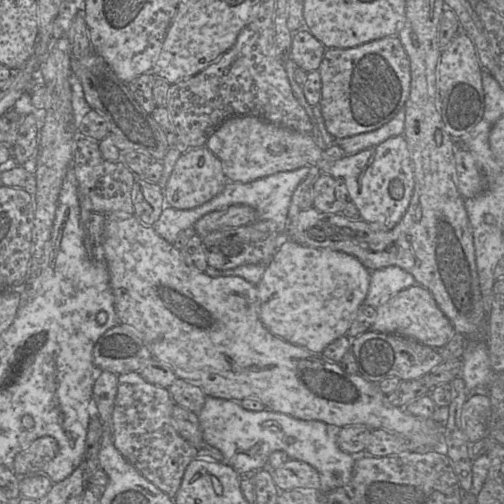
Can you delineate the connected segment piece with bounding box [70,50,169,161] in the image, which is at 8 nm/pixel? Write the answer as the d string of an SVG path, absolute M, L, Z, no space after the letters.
M93 50L81 59L72 58L71 54L70 66L72 75L81 84L86 104L105 118L108 135L119 151L144 152L153 160L162 161L169 149L166 136L151 114L134 99L127 86L128 83L122 82L106 61Z

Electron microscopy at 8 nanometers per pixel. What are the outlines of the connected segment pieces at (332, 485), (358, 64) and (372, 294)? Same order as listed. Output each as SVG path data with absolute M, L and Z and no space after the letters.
M206 396L205 403L198 413L203 440L218 448L224 461L240 475L252 475L260 469L271 470L268 466L269 455L276 450L287 453L289 458L307 462L320 476L320 490L327 493L338 487L349 487L352 479L356 456L342 451L337 445L339 427L319 420L303 420L285 413L264 409L250 411L244 409L238 401Z
M398 35L352 48L329 48L318 71L322 82L319 107L326 128L334 138L380 128L404 108L410 93L410 61Z
M388 266L370 272L370 285L364 303L375 308L388 302L398 292L418 285L415 278L398 266Z

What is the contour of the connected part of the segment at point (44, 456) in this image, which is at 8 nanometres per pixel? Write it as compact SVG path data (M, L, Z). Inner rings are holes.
M42 436L15 456L13 472L18 477L40 473L45 464L51 461L57 452L56 439L51 436Z

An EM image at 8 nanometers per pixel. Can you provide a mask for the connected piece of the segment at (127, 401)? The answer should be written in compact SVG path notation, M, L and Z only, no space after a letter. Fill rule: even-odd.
M138 371L117 375L118 386L112 412L112 437L116 449L148 481L173 499L189 463L197 458L195 449L175 429L172 409L175 404L167 388L147 382Z

